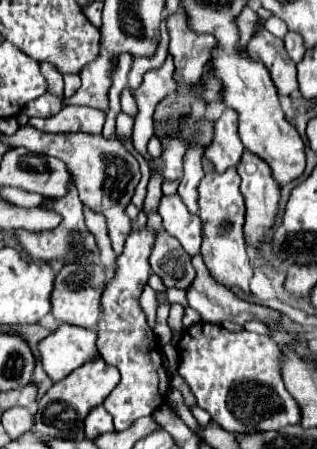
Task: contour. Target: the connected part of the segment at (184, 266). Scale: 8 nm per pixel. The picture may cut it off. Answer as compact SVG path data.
M158 213L147 216L147 226L154 231L154 245L150 253L150 267L156 275L162 277L166 287L188 289L192 285L192 263L190 255L180 247L180 241L168 235L162 227Z

